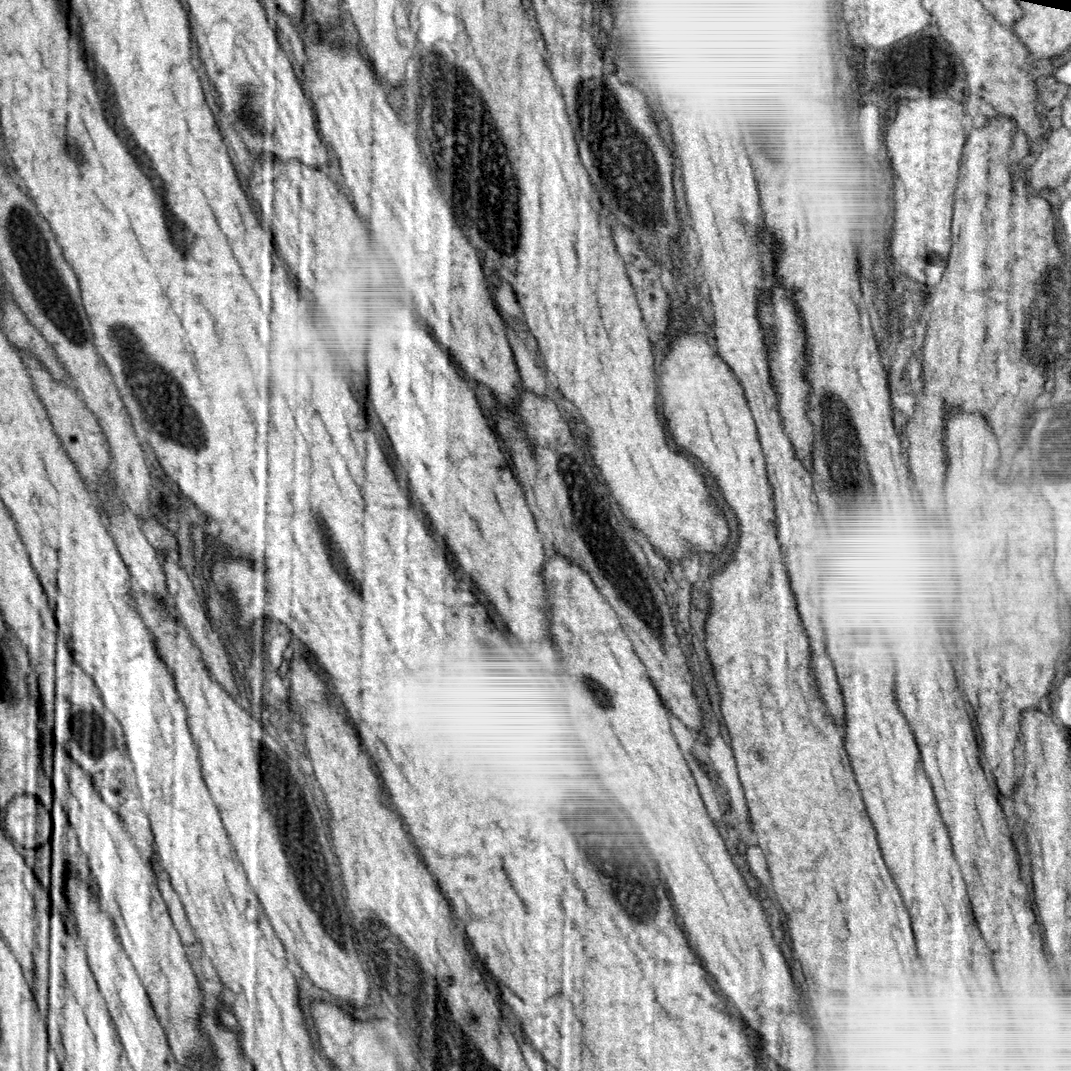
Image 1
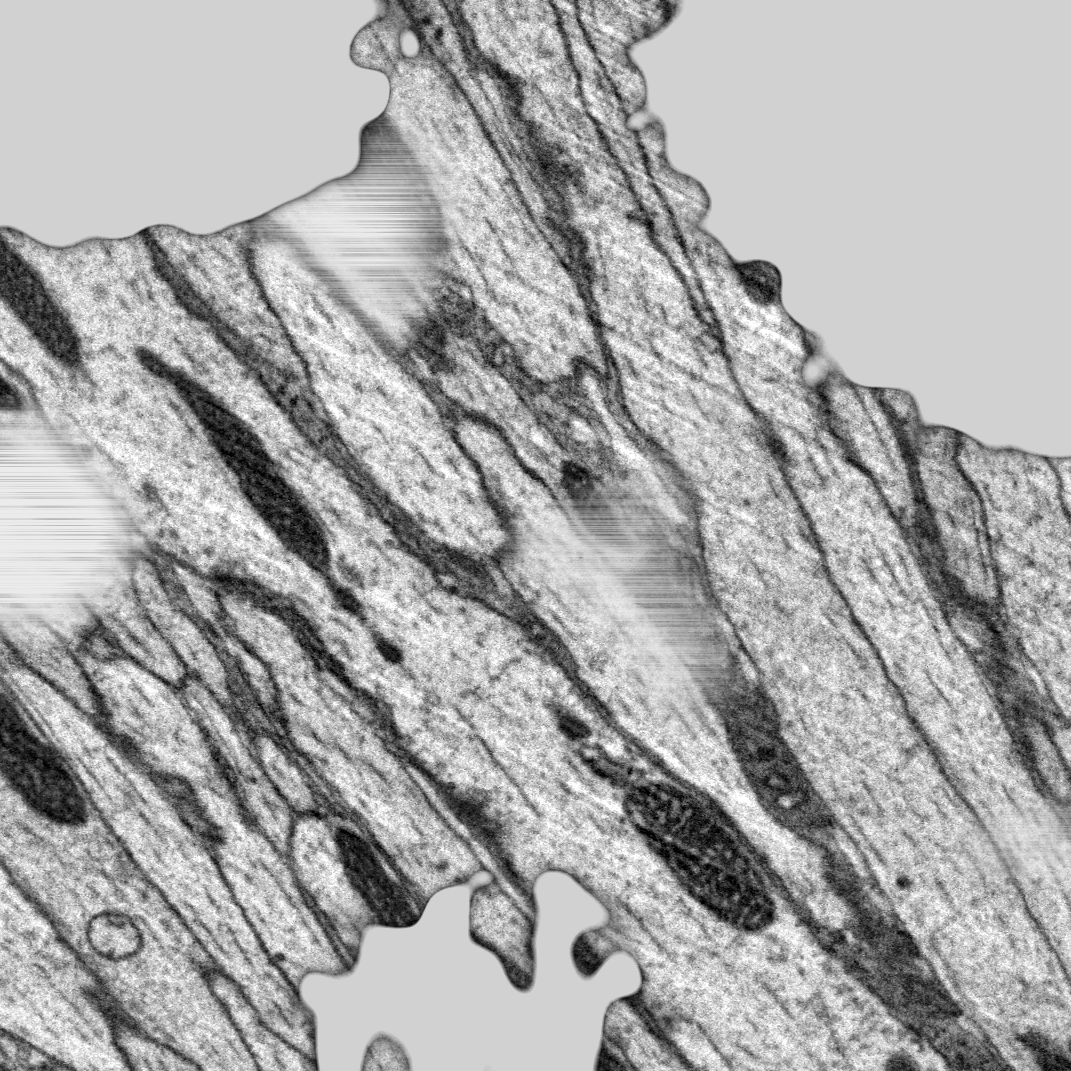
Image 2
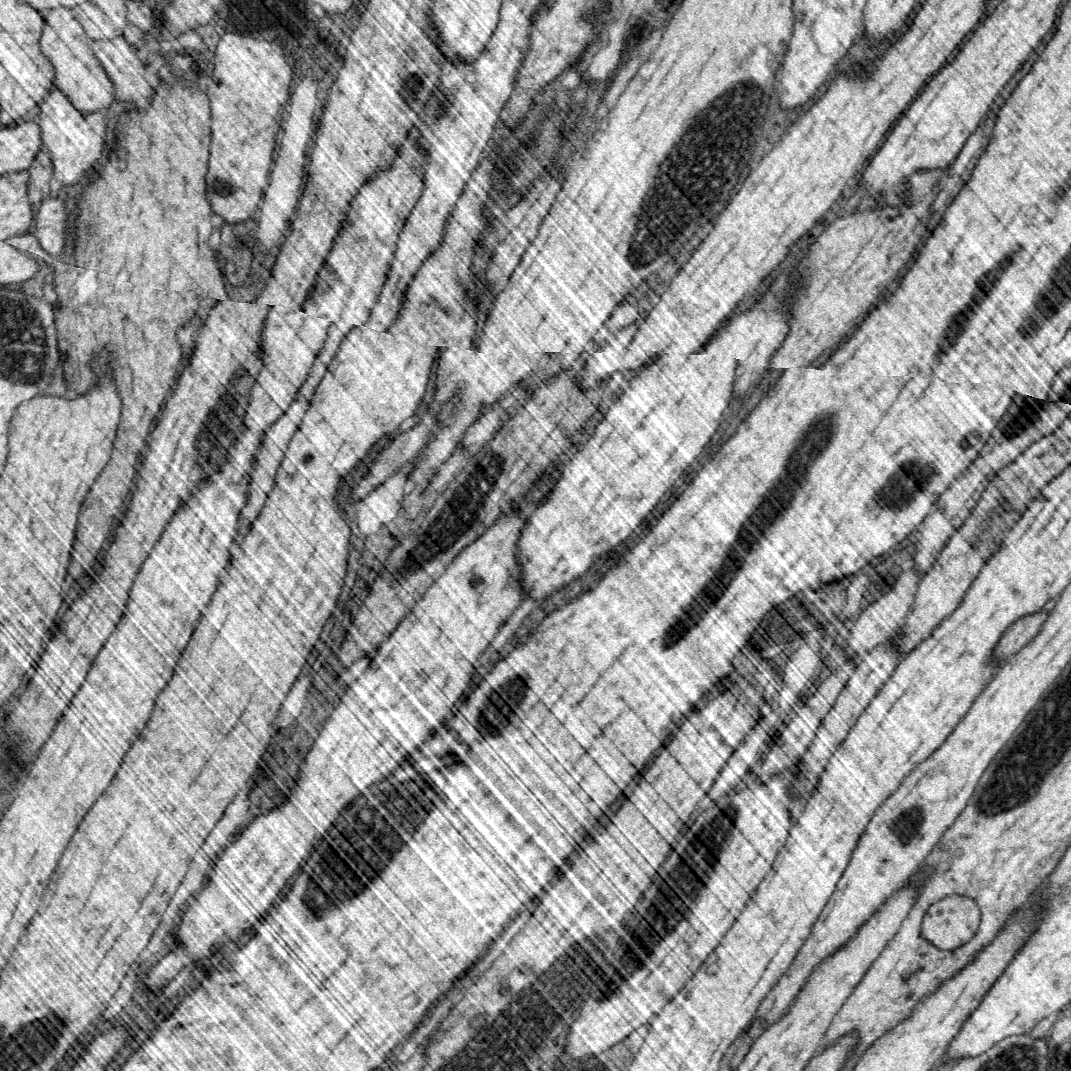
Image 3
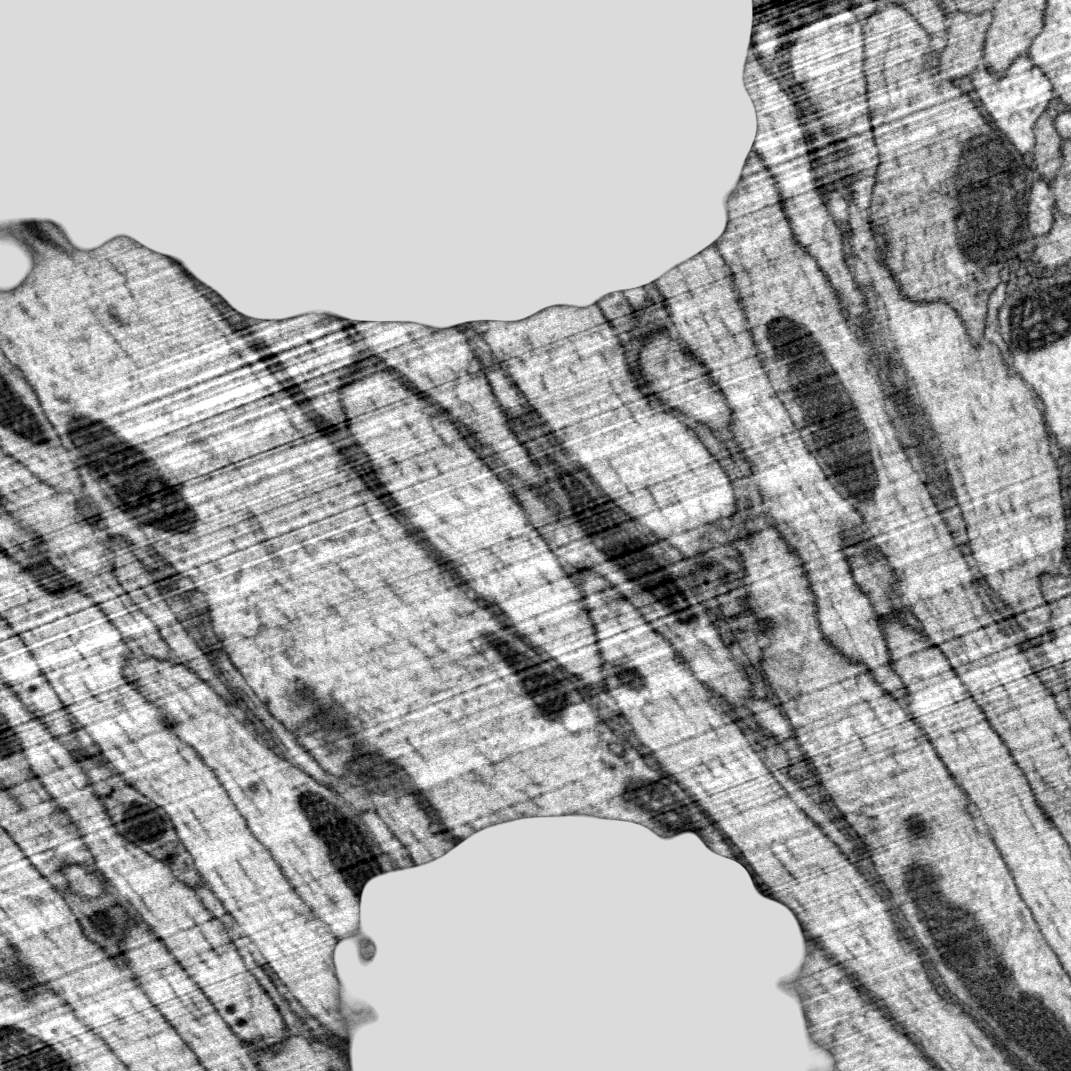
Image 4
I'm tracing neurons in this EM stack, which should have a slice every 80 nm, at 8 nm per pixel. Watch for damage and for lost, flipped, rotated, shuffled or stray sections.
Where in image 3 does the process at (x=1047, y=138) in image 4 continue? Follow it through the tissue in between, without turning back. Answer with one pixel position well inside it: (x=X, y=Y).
(x=40, y=170)

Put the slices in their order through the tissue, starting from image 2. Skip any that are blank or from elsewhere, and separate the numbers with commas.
2, 3, 1, 4

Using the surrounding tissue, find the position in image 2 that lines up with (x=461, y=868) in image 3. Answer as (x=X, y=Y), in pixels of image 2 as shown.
(x=598, y=869)

